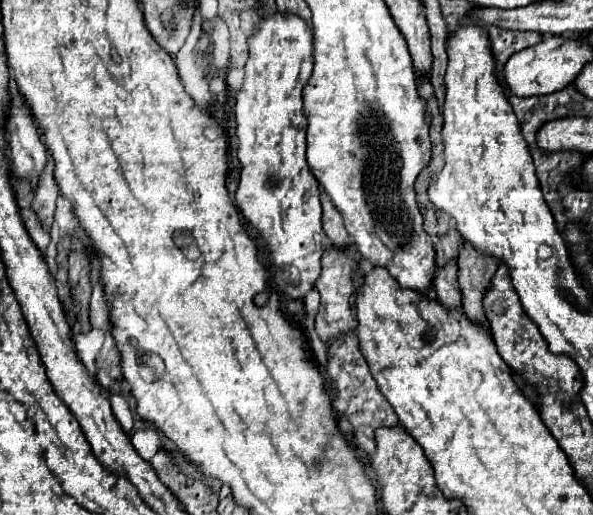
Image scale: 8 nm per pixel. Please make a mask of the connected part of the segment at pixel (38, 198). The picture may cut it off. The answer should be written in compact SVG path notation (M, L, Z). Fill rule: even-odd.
M51 158L47 160L47 170L43 170L43 182L39 184L39 190L33 196L31 210L37 214L41 226L51 232L53 224L53 212L55 212L55 200L59 192L55 190L55 182L51 182Z

